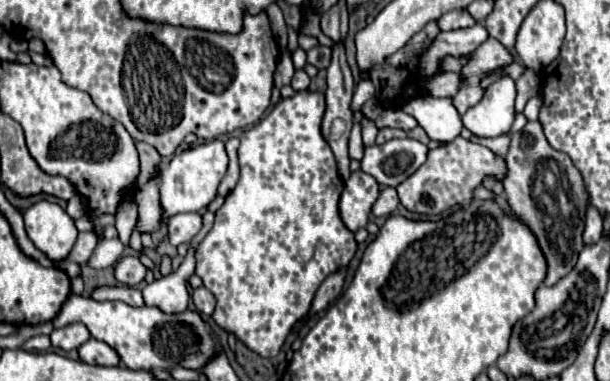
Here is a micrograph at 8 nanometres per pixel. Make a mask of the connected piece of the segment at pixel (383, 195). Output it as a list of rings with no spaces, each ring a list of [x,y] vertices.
[[[385,187],[381,193],[379,193],[379,199],[375,201],[373,205],[373,215],[375,217],[387,217],[395,211],[395,207],[399,205],[399,197],[397,197],[397,191],[393,187]]]

